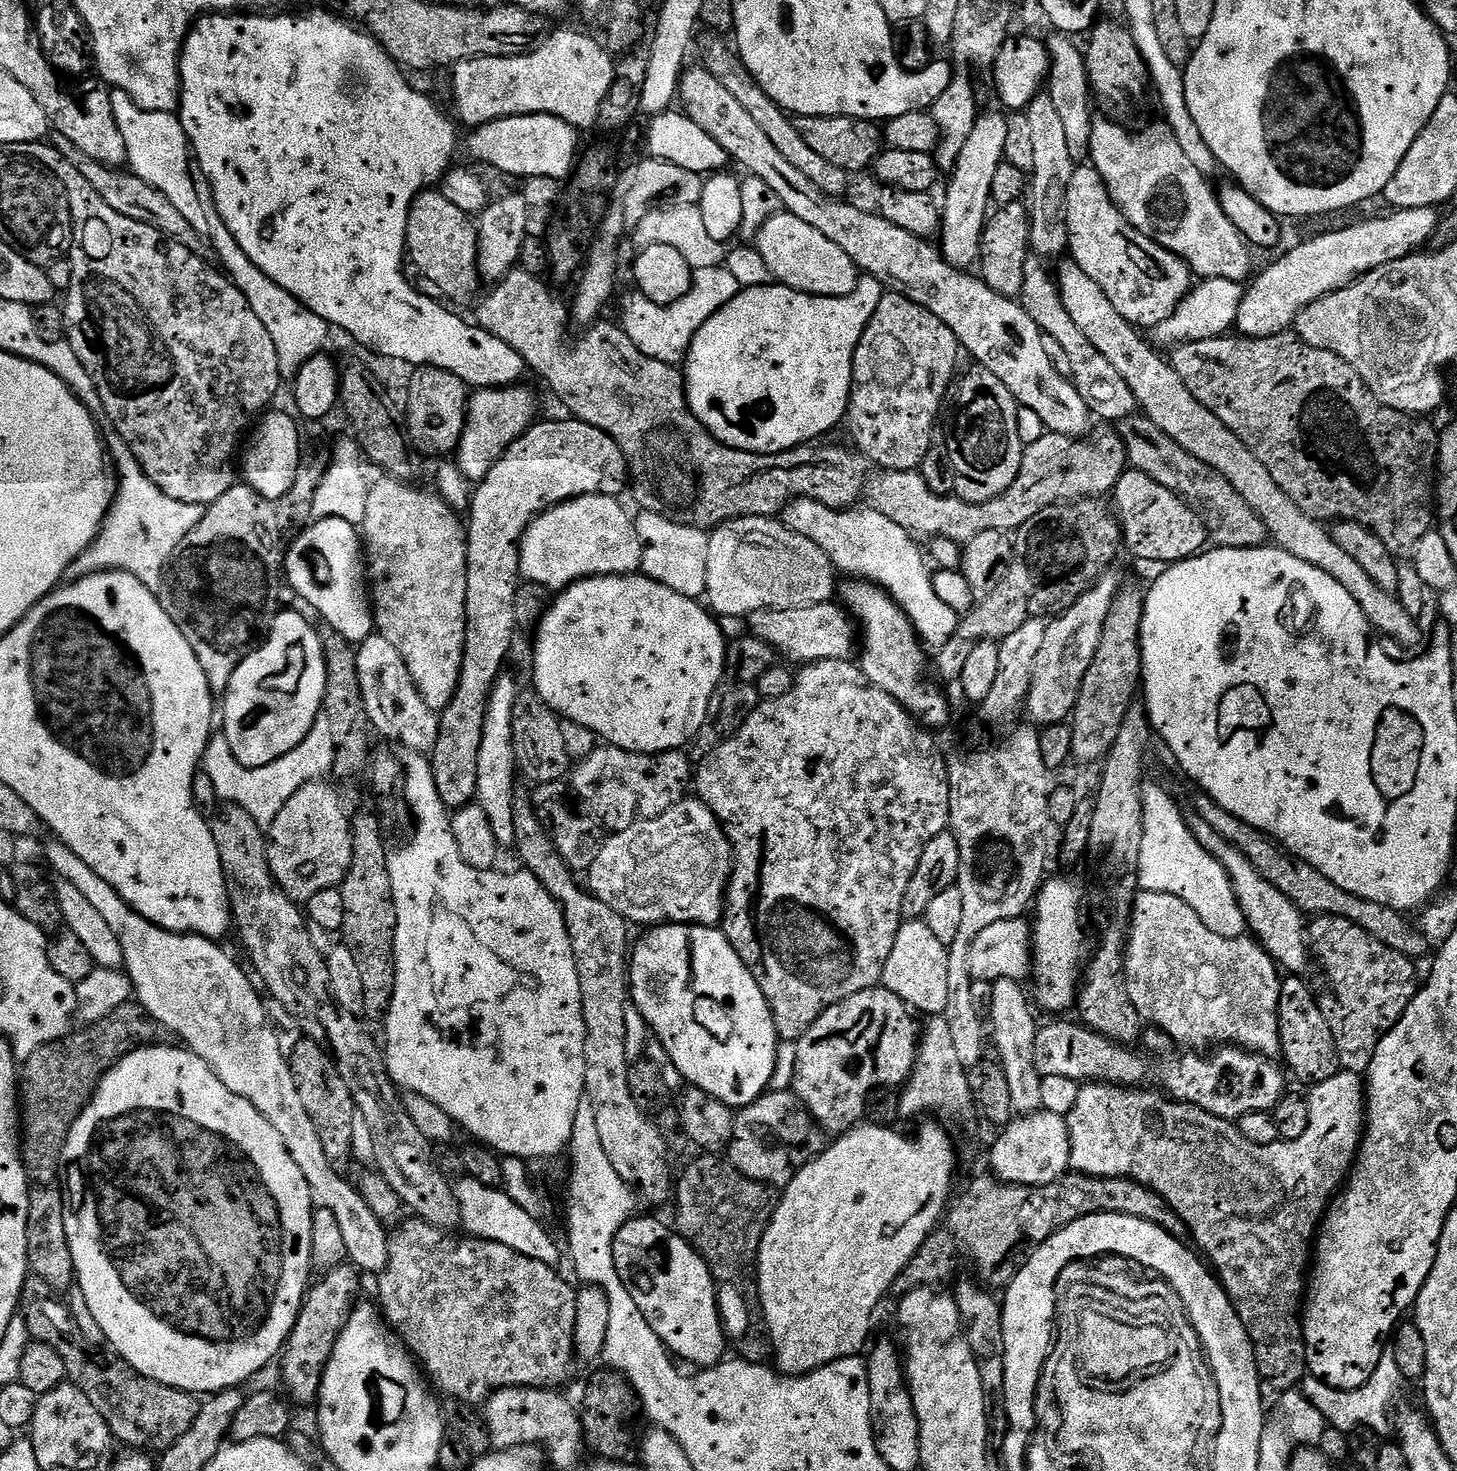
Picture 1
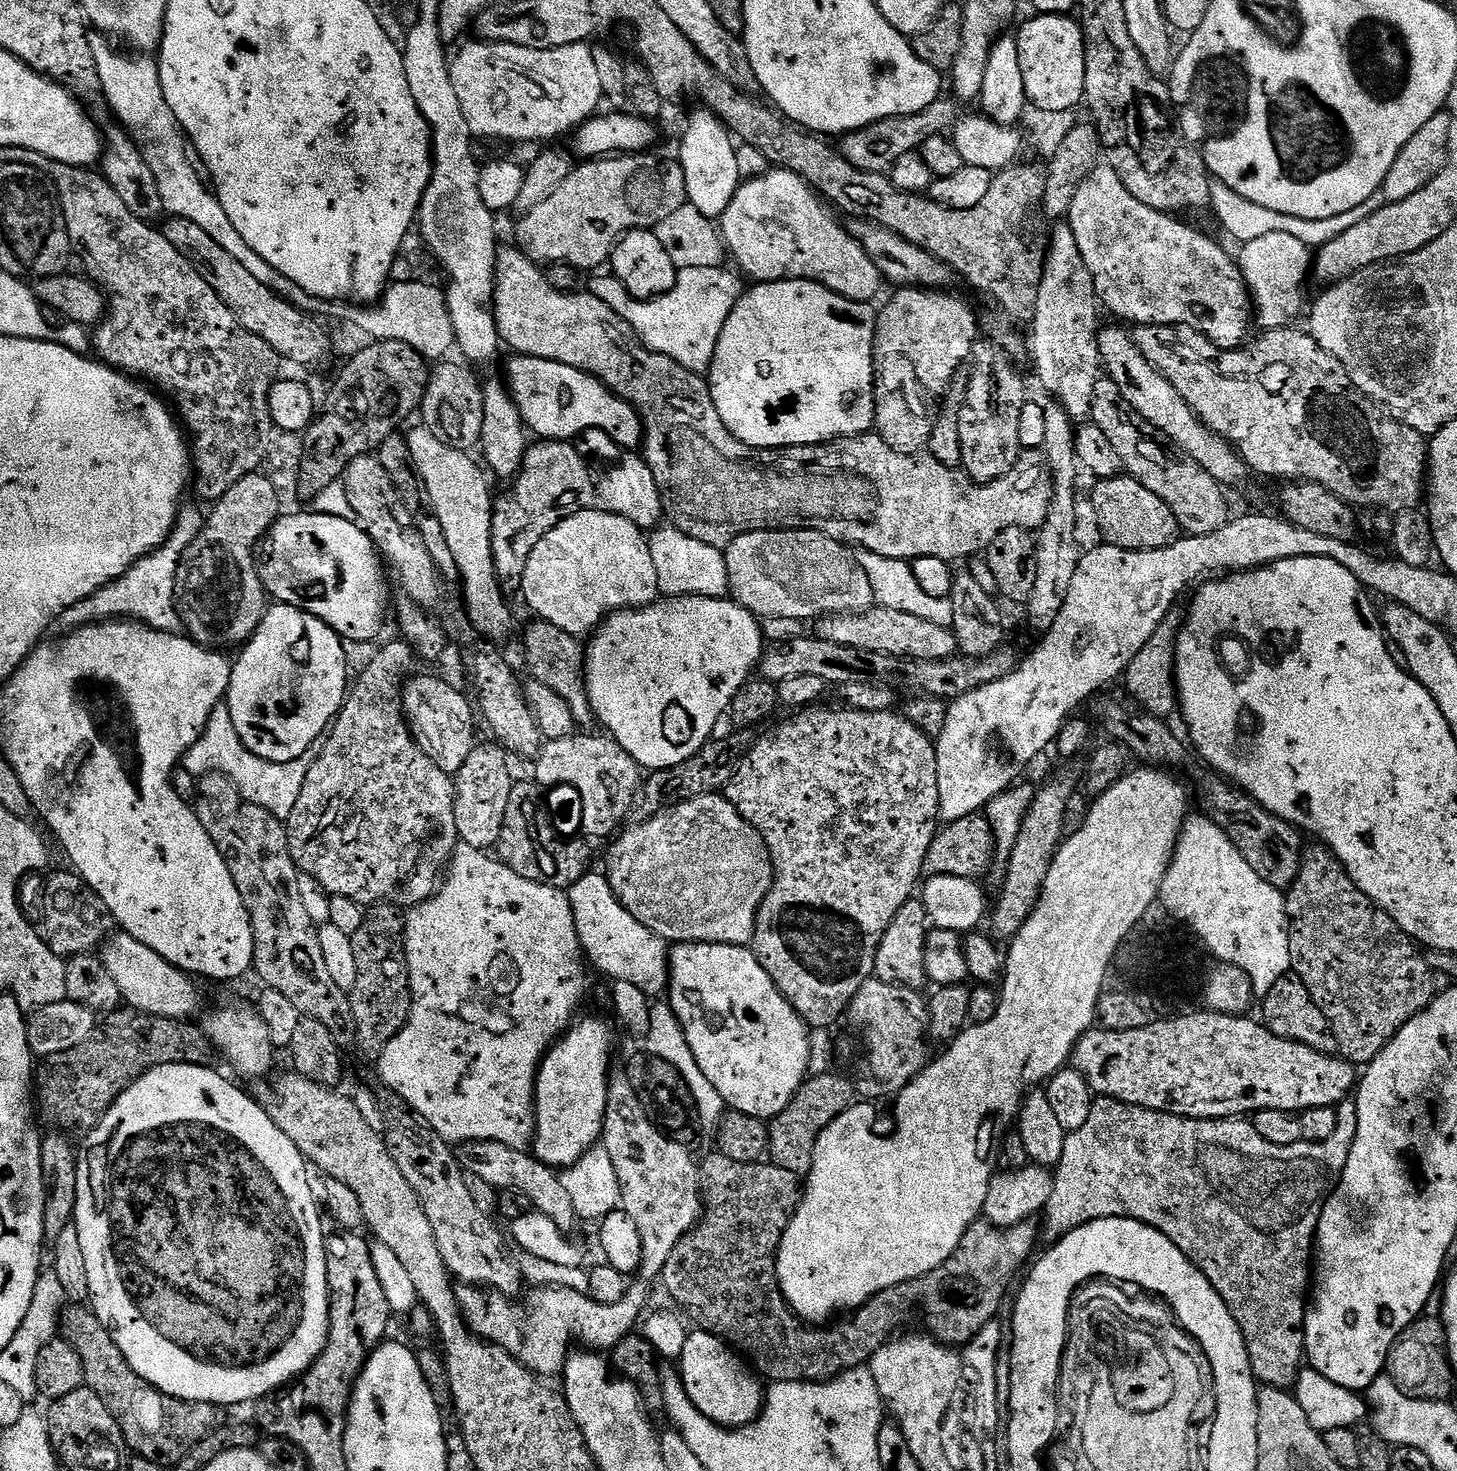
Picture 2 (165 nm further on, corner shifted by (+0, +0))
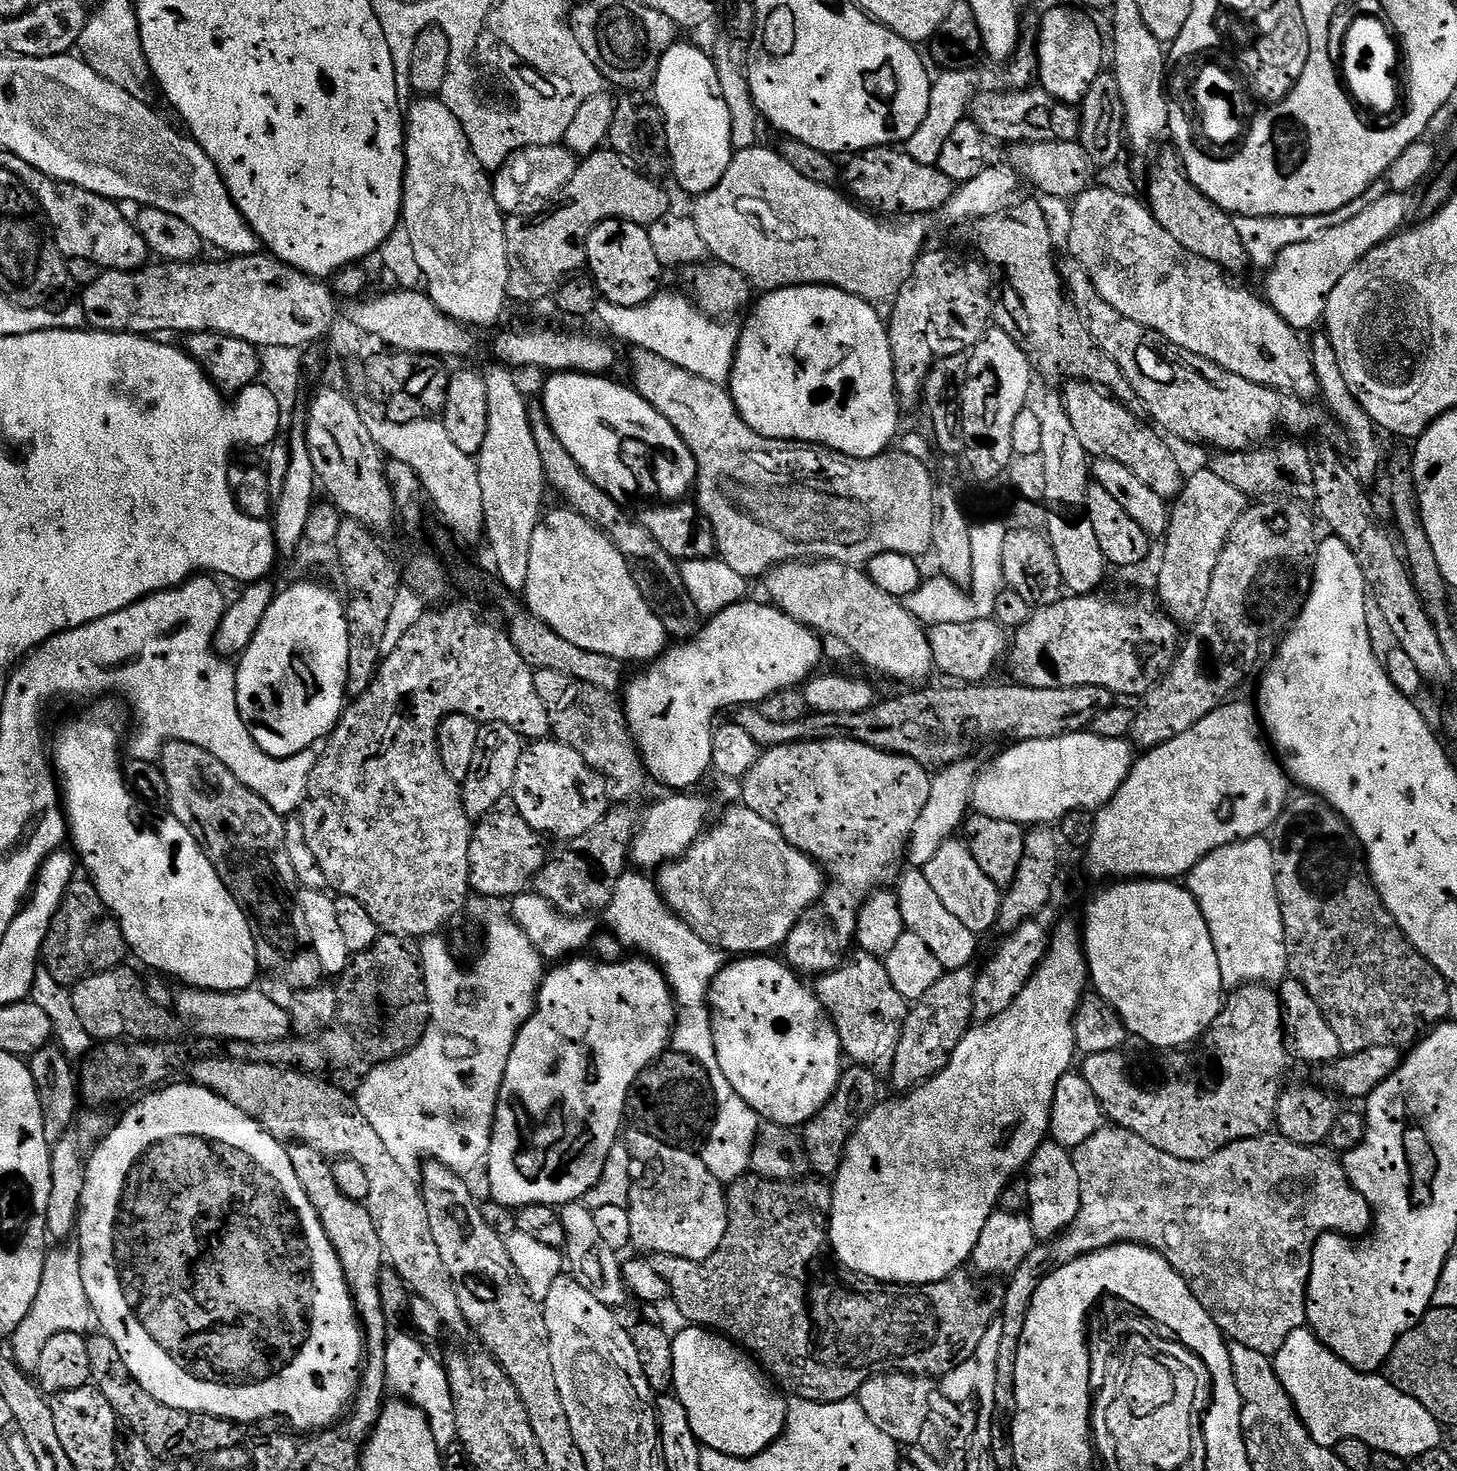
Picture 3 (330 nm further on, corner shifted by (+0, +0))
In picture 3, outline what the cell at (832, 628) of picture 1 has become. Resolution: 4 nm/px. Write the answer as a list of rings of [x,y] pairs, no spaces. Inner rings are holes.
[[[995,619],[975,620],[974,622],[933,623],[927,629],[932,661],[956,682],[984,682],[996,668],[1000,659],[1005,659],[1010,648],[1010,640],[1004,637],[1001,625]]]

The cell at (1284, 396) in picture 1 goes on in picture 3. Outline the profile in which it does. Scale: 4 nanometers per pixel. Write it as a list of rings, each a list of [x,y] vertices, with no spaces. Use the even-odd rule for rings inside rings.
[[[1075,271],[1067,273],[1066,280],[1071,295],[1084,307],[1087,326],[1096,345],[1123,370],[1124,377],[1136,391],[1139,403],[1148,407],[1147,415],[1154,421],[1155,427],[1169,437],[1201,440],[1204,444],[1213,444],[1216,450],[1242,452],[1267,441],[1283,416],[1284,424],[1292,434],[1312,432],[1323,426],[1324,416],[1326,418],[1323,407],[1315,408],[1315,403],[1296,395],[1285,395],[1275,388],[1250,382],[1201,355],[1170,343],[1157,331],[1124,317],[1103,300],[1087,272]]]

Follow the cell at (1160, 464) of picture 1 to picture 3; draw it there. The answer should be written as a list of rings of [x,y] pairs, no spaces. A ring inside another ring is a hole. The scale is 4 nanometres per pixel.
[[[1069,379],[1065,384],[1068,385],[1062,391],[1064,409],[1085,448],[1097,448],[1100,451],[1097,453],[1122,462],[1122,466],[1134,470],[1134,474],[1138,474],[1138,478],[1142,478],[1142,482],[1146,482],[1154,494],[1176,498],[1181,493],[1180,464],[1167,444],[1169,441],[1147,419],[1139,420],[1129,405],[1120,403],[1115,396],[1089,381]]]

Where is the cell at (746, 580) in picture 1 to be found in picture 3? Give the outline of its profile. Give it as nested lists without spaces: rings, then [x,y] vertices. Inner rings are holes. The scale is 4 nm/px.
[[[787,560],[768,569],[766,573],[768,592],[772,595],[770,600],[775,607],[799,624],[807,624],[817,633],[829,632],[830,635],[837,636],[842,643],[849,644],[866,663],[888,676],[894,676],[898,680],[927,681],[924,679],[934,672],[927,631],[897,597],[886,594],[886,590],[877,586],[867,571],[860,569],[859,572],[840,560]]]

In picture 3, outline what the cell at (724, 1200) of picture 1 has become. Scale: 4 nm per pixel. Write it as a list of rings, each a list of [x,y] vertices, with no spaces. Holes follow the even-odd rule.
[[[745,1174],[727,1185],[726,1195],[726,1238],[722,1238],[722,1246],[710,1258],[691,1260],[653,1255],[652,1265],[666,1282],[671,1303],[676,1303],[689,1325],[718,1332],[739,1344],[793,1397],[829,1404],[855,1397],[862,1385],[877,1374],[906,1372],[915,1377],[946,1374],[974,1354],[983,1334],[1000,1315],[1005,1285],[992,1278],[971,1280],[964,1270],[933,1284],[881,1284],[873,1277],[840,1266],[824,1268],[812,1276],[816,1256],[830,1248],[828,1217],[832,1210],[832,1184],[823,1179],[768,1180]]]

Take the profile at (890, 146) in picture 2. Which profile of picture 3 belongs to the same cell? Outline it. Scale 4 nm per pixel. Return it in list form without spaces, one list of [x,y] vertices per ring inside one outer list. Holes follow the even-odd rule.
[[[1041,86],[1007,91],[980,90],[972,99],[970,119],[989,141],[1001,140],[1007,146],[1079,141],[1080,113],[1073,105],[1056,100]]]

